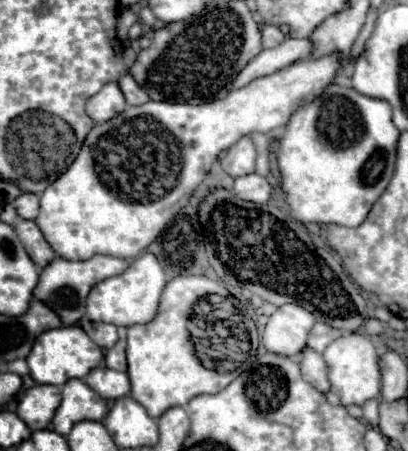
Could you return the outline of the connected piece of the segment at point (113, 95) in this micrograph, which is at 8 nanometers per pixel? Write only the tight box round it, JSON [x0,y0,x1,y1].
[86,84,126,122]

